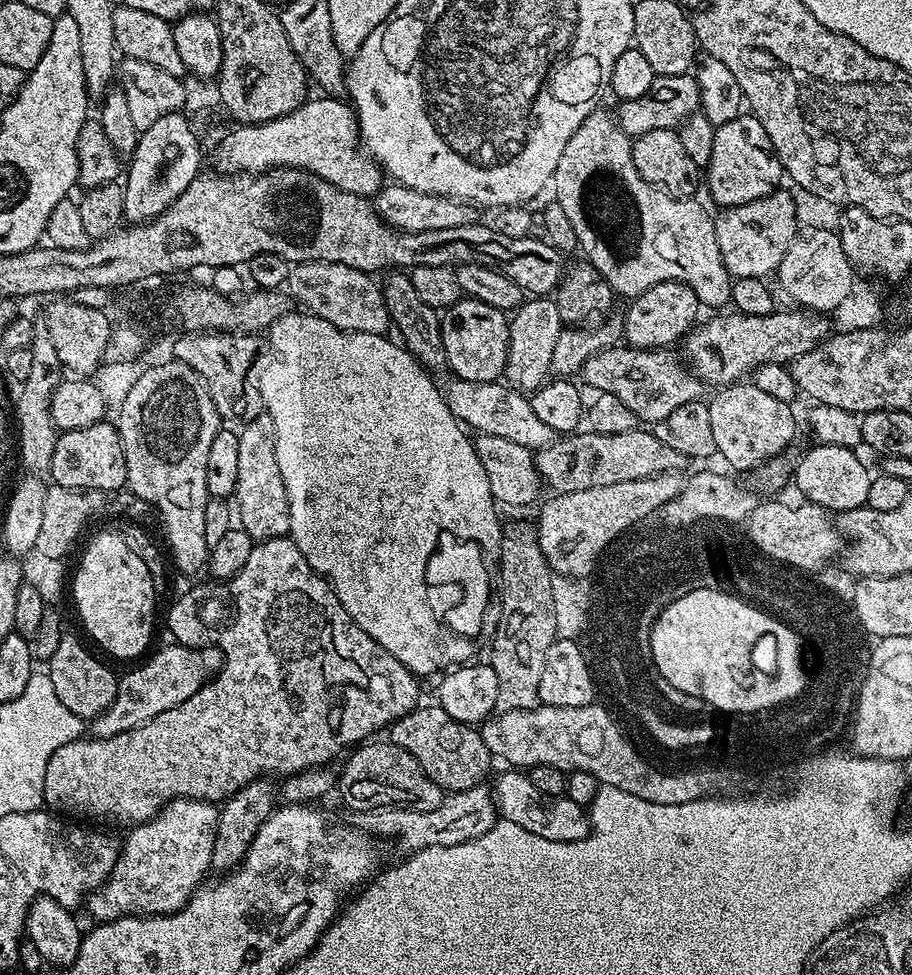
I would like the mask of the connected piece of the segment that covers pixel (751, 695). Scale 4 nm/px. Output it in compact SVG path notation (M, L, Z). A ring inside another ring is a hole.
M695 589L678 598L661 613L652 632L653 662L670 686L700 697L705 705L713 704L720 712L735 714L760 712L783 700L792 702L800 691L805 691L804 660L800 657L799 643L796 633L764 608L718 589ZM760 643L769 644L776 651L776 661L756 661L756 647Z

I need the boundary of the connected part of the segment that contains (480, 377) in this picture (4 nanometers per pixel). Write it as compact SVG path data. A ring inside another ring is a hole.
M462 298L443 311L440 321L443 349L457 379L471 380L475 383L493 383L503 375L505 362L508 360L507 321L503 311L473 298Z

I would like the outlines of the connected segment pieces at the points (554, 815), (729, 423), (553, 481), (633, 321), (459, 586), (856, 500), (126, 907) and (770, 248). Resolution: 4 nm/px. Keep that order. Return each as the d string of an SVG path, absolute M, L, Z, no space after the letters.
M504 770L496 780L494 787L494 799L496 802L496 811L503 819L514 822L514 826L522 826L522 830L530 830L530 834L538 834L538 838L550 838L554 842L574 842L580 840L586 835L586 812L580 809L580 804L576 800L571 800L568 794L563 796L547 796L542 794L530 782L530 778L520 770Z
M753 382L729 384L717 392L720 393L713 400L709 399L707 405L716 452L726 463L742 470L757 469L764 461L779 457L795 438L796 416L791 403L766 394Z
M591 430L579 434L564 434L553 439L552 443L535 453L536 469L540 471L541 481L553 489L553 493L577 492L578 490L594 490L598 486L614 486L614 482L634 482L642 478L657 476L663 472L680 472L686 457L678 454L678 450L666 446L666 442L658 442L655 431L633 430L626 434L598 434Z
M677 280L658 282L631 301L628 313L622 316L622 336L637 350L664 350L672 343L683 341L697 323L696 315L702 312L700 299L688 284Z
M444 538L426 566L428 605L444 627L457 636L476 638L484 624L484 611L488 608L488 568L480 551L481 545L475 540Z
M812 446L796 466L794 464L794 482L796 478L796 488L804 495L803 499L809 504L828 509L832 514L865 507L868 503L872 476L867 466L856 455L853 449L842 446Z
M172 799L150 820L138 823L122 840L120 856L108 879L86 897L86 908L93 921L121 920L124 916L170 916L182 908L209 875L216 837L216 823L220 817L217 805L207 800Z
M773 189L770 195L740 207L723 209L720 216L715 217L719 252L730 276L764 278L777 271L783 254L800 227L796 202L788 191L782 189Z

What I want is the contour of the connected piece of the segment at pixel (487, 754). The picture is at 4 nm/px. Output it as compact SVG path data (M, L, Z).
M438 706L413 708L390 725L391 732L391 743L406 750L406 754L410 754L414 762L418 762L418 766L422 766L422 770L426 770L426 774L445 793L481 787L485 783L484 775L494 763L492 752L486 742L482 742L479 731L471 724L450 718L450 714Z

